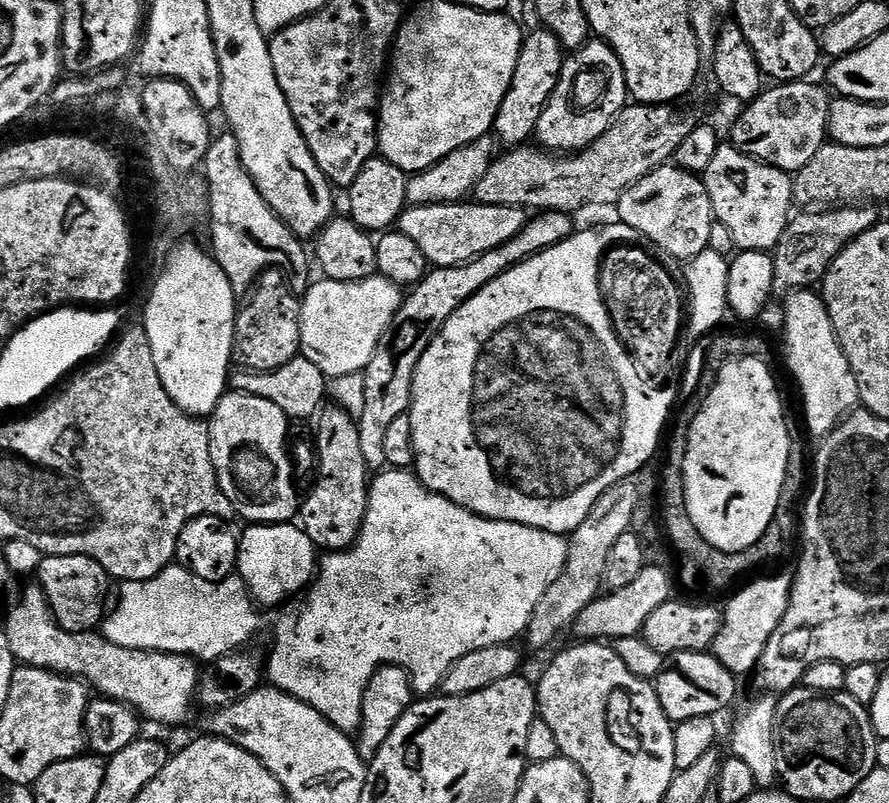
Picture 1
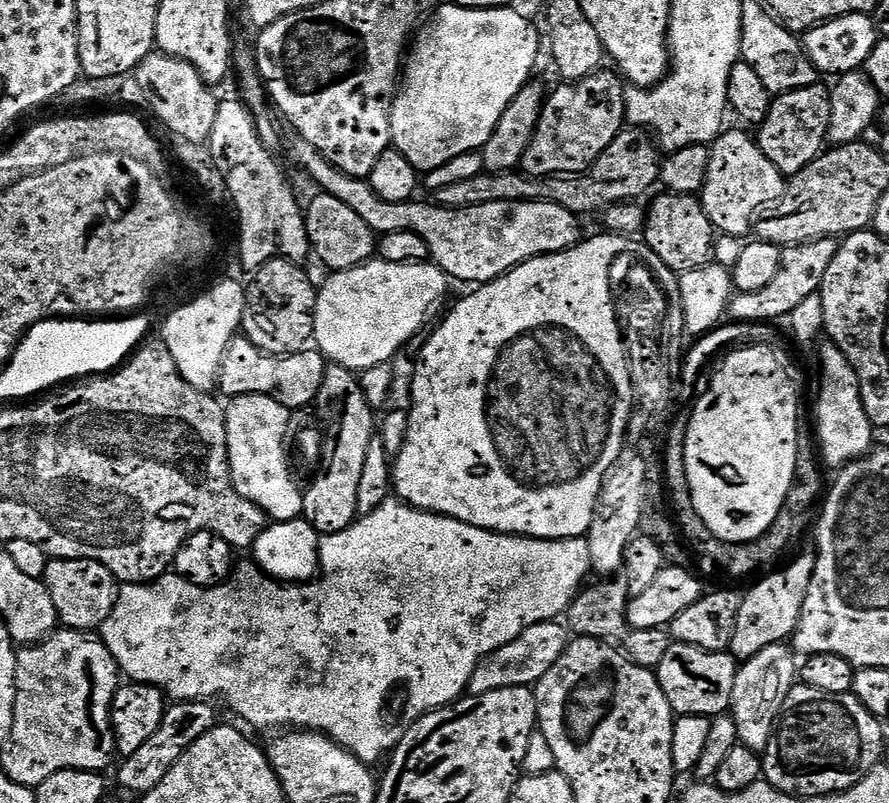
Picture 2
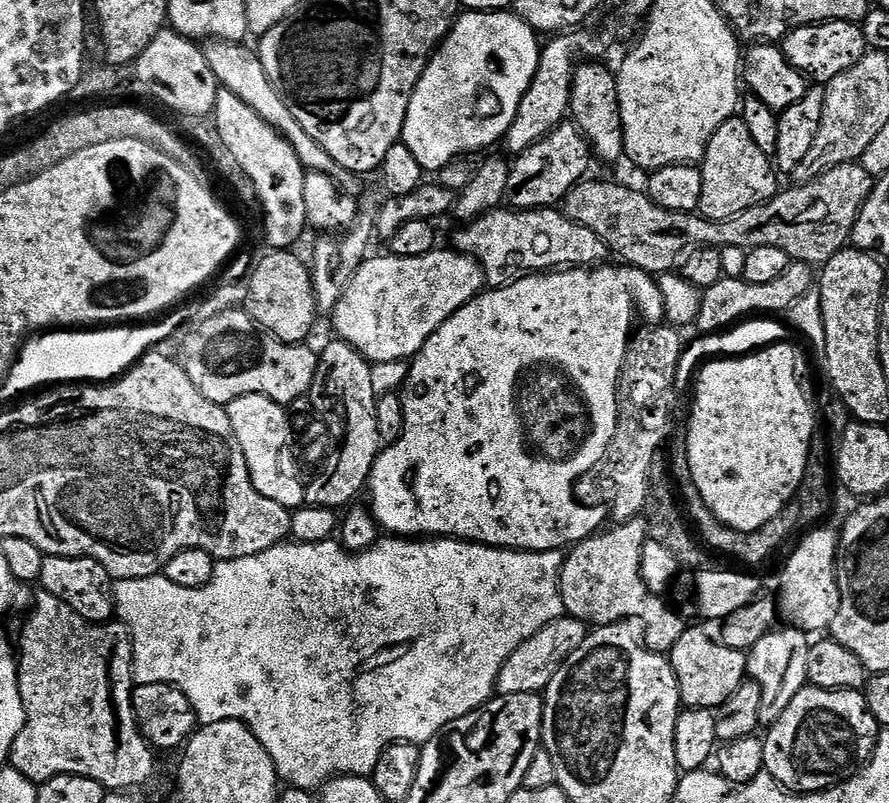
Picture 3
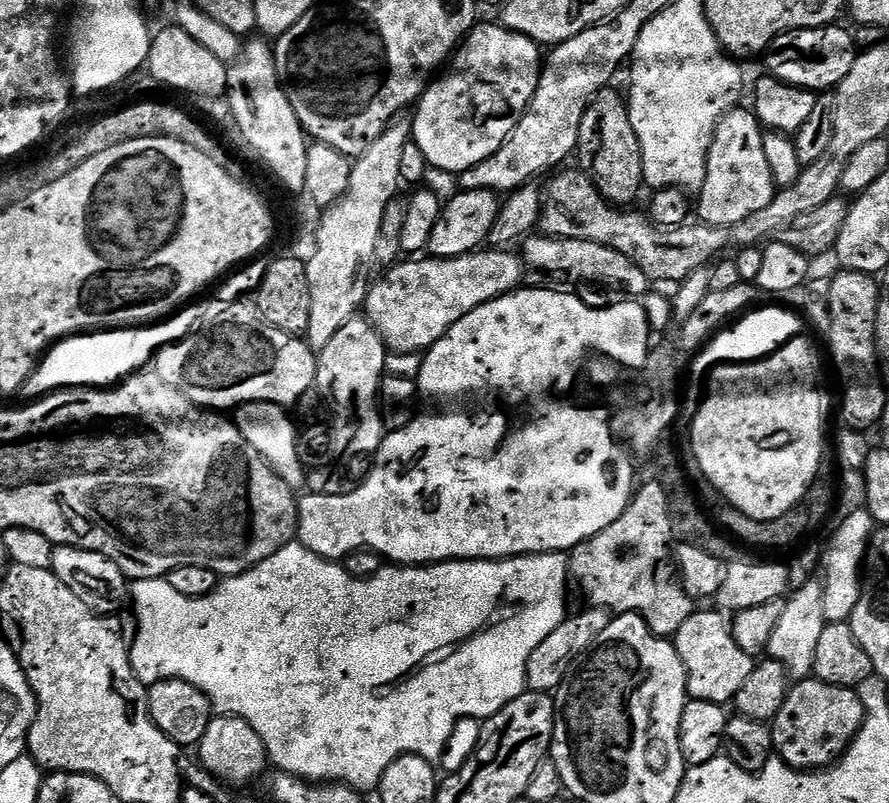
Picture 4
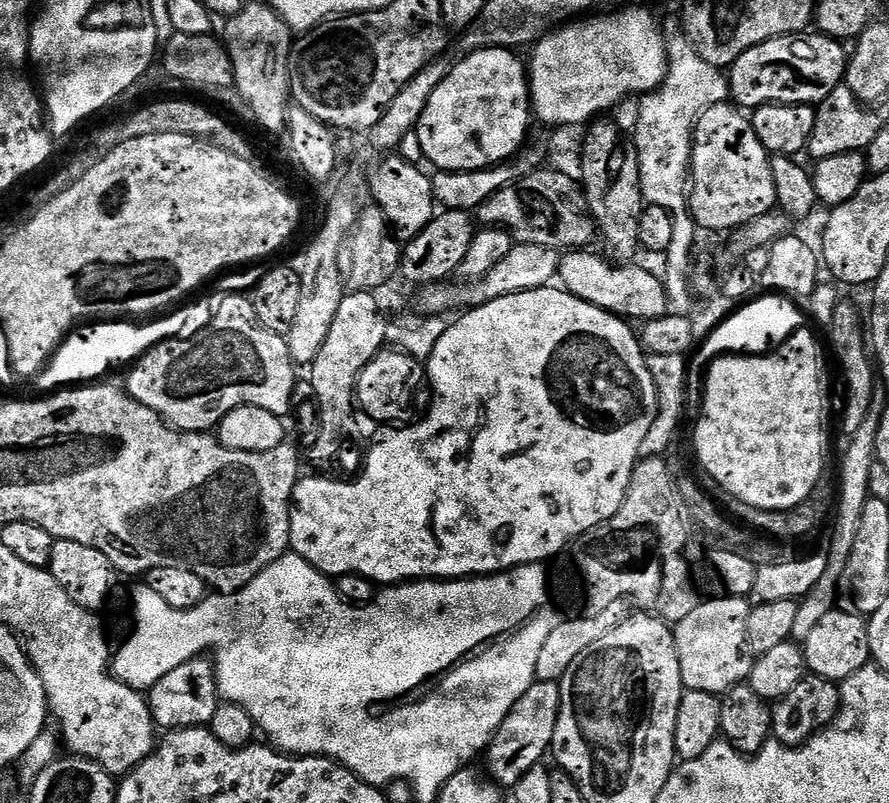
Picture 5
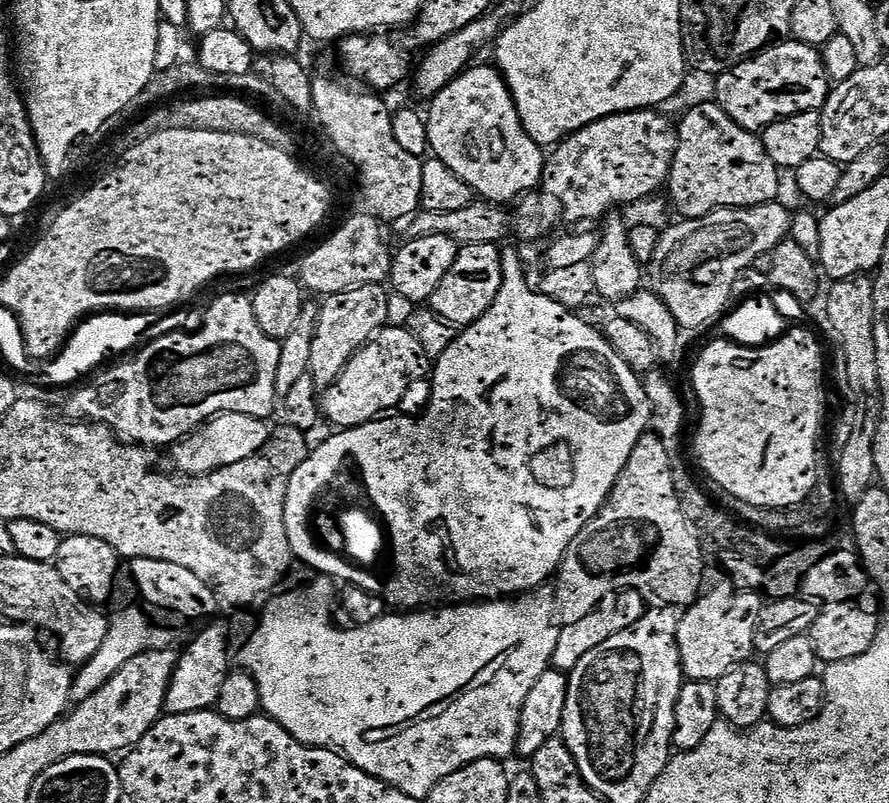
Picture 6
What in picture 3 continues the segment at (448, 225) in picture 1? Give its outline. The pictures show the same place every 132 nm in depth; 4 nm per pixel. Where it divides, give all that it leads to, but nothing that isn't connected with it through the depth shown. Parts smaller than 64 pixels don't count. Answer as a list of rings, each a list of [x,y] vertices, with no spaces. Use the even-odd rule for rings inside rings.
[[[213,40],[203,45],[206,62],[210,62],[210,70],[214,70],[214,78],[220,83],[221,89],[236,94],[242,102],[246,102],[246,106],[250,106],[250,110],[254,110],[254,114],[258,114],[258,118],[262,118],[262,122],[269,124],[282,136],[300,159],[300,165],[307,171],[326,174],[343,192],[359,193],[361,177],[338,166],[338,162],[334,162],[334,158],[330,158],[330,154],[326,154],[326,150],[322,150],[322,146],[318,146],[318,142],[314,142],[314,138],[310,138],[310,134],[306,134],[306,130],[298,126],[294,114],[290,114],[290,106],[286,106],[278,90],[270,86],[270,78],[266,78],[266,70],[262,70],[259,51],[252,49],[251,52],[246,45],[247,43],[235,40]],[[555,207],[487,212],[485,216],[460,226],[454,248],[472,257],[484,272],[485,281],[492,286],[503,286],[521,274],[600,266],[610,256],[607,246],[594,230],[586,230],[586,226],[574,223]]]

